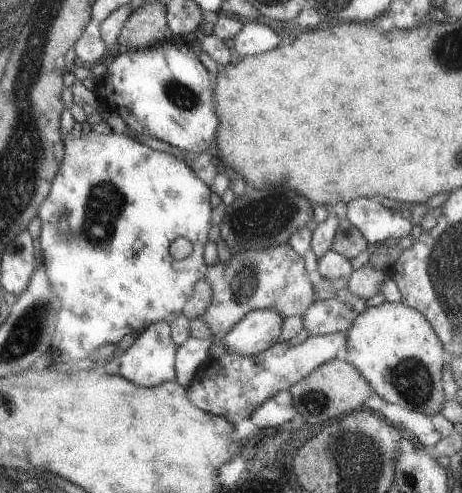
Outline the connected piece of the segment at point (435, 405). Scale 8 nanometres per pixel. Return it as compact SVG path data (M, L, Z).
M384 302L366 308L350 324L344 343L345 359L378 397L406 411L431 416L442 407L442 348L421 313L402 302Z

